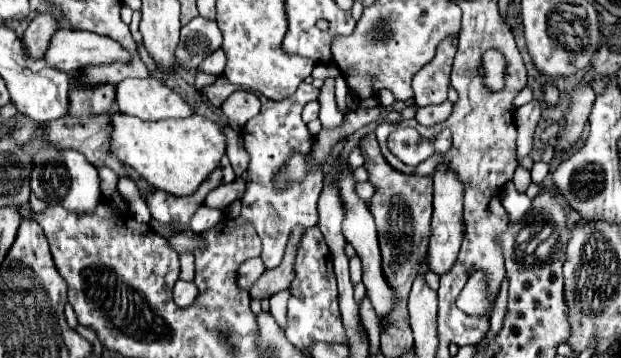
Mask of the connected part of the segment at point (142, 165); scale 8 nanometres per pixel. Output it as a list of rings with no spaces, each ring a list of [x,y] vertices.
[[[127,114],[113,116],[113,154],[121,162],[135,168],[151,186],[173,196],[191,196],[203,180],[221,166],[225,154],[223,126],[199,114],[183,120],[143,122]]]

